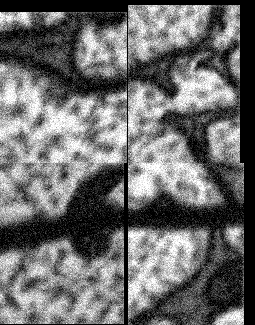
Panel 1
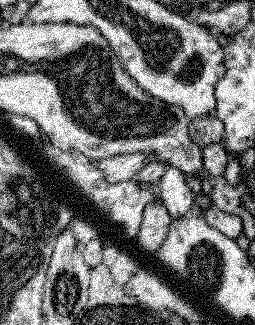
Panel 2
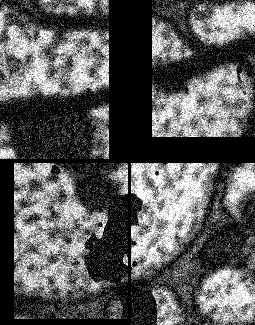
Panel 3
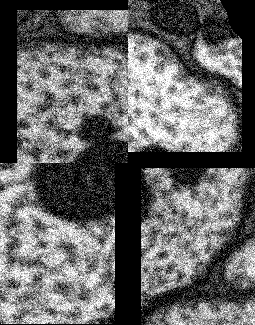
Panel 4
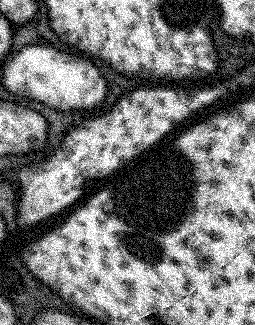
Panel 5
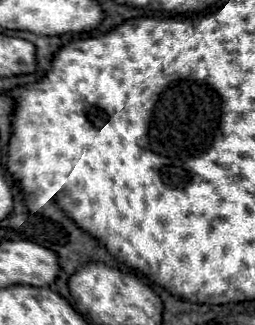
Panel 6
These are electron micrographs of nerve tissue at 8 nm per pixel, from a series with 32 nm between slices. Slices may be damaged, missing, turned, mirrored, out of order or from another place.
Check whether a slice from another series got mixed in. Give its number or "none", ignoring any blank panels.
2

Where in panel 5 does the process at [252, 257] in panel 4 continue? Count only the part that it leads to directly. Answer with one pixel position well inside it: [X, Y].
[56, 80]

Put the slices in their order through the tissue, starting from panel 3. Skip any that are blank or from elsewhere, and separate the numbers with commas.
3, 1, 4, 6, 5

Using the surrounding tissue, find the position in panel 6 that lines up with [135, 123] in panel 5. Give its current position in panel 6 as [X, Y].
[140, 49]

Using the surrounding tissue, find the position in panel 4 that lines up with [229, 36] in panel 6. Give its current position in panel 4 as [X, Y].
[92, 274]

